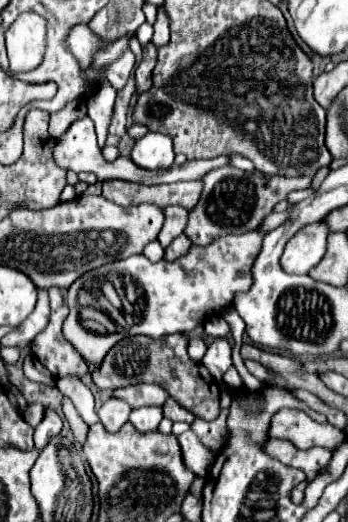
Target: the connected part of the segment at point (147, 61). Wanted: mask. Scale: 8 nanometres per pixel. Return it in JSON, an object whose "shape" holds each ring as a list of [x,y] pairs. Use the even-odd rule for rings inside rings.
{"shape":[[[148,43],[144,47],[144,59],[140,63],[140,67],[136,69],[136,95],[142,95],[144,91],[148,91],[148,87],[152,87],[152,69],[156,65],[156,47],[152,43]]]}

